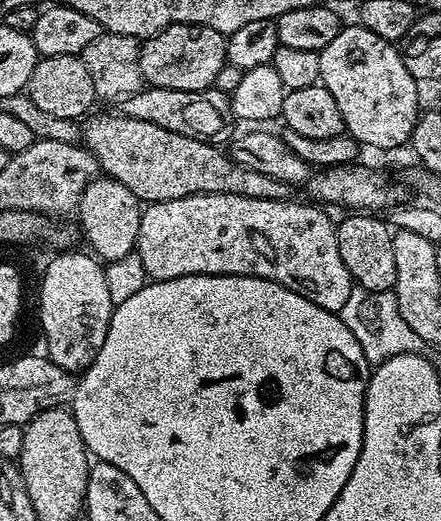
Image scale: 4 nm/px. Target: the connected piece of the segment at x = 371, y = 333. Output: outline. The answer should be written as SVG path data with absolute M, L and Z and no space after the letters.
M352 286L349 298L342 306L339 316L346 328L353 333L353 337L357 338L366 359L373 365L381 364L394 356L418 354L424 350L425 344L406 324L405 317L401 316L394 292Z

